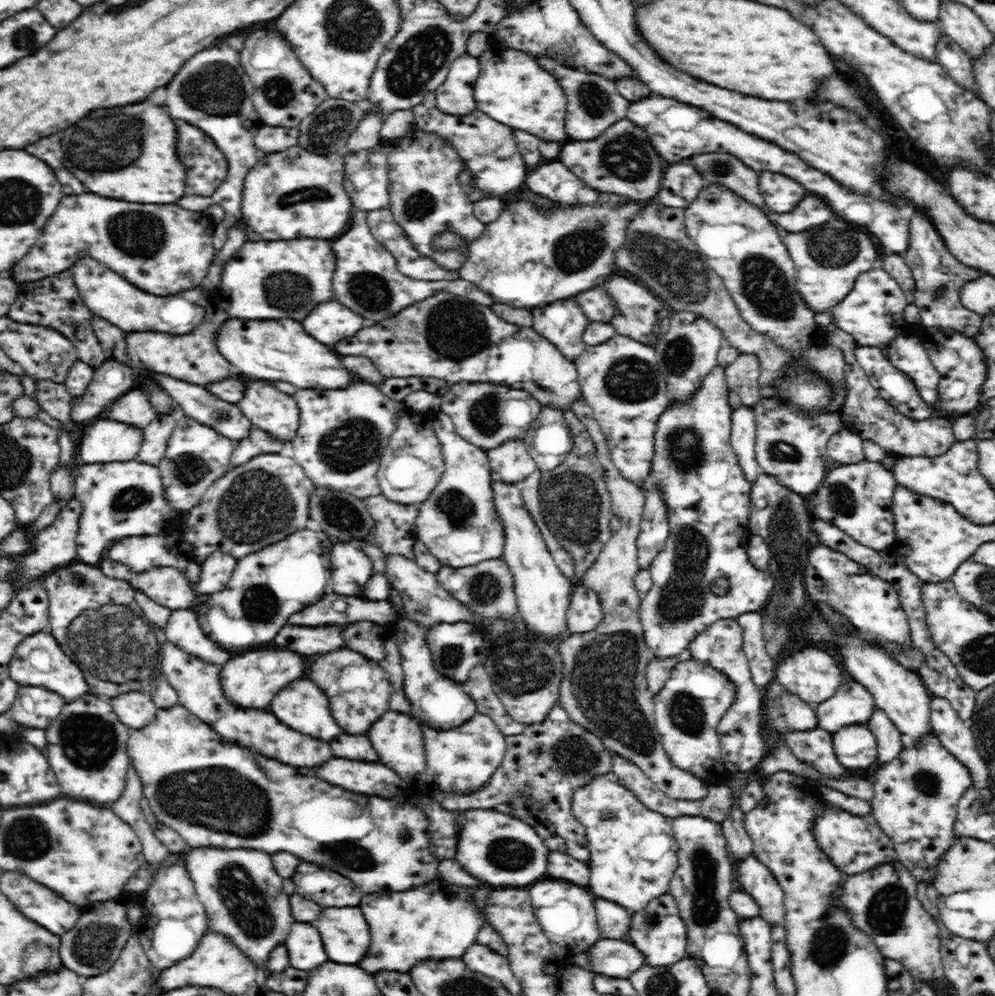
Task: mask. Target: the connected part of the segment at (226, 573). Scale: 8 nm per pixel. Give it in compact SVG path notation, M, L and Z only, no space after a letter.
M213 552L200 563L202 573L198 583L194 584L195 590L200 594L214 594L224 590L236 565L236 557L225 552Z

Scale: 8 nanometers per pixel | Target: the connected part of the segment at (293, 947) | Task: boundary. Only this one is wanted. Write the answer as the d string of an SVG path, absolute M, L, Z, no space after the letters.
M294 924L286 939L289 963L298 970L309 971L328 961L320 934L310 924Z

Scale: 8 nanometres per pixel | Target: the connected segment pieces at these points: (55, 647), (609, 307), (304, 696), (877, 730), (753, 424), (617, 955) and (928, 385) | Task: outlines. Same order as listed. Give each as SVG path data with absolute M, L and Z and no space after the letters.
M50 630L38 631L32 636L28 635L18 646L8 666L9 676L20 686L39 686L55 692L66 703L81 700L82 696L89 694L88 684L84 680L82 670L62 650L59 642L51 635Z
M604 287L590 288L590 291L580 292L574 300L582 305L582 312L591 322L610 323L617 314L617 305Z
M304 678L298 680L298 684L290 682L288 686L290 688L282 688L282 692L274 696L268 706L268 710L278 717L280 722L302 734L314 736L314 738L320 738L320 740L332 740L332 738L342 734L340 726L332 718L328 696L316 686L314 681L310 682L310 680Z
M875 706L866 725L874 733L878 749L878 759L873 769L898 758L906 742L904 735L898 730L893 720L890 720L886 711Z
M748 405L734 408L732 412L730 446L734 449L743 476L753 483L762 473L756 460L754 446L757 444L757 417Z
M601 937L586 951L596 975L628 979L645 965L644 954L626 940Z
M895 336L894 340L884 348L888 361L901 372L908 375L920 391L920 397L929 405L938 402L938 384L941 374L930 361L926 347L919 338L908 336Z

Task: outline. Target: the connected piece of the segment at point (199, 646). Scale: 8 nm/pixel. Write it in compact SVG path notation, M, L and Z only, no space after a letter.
M195 607L171 611L164 629L168 641L210 664L223 665L234 657L204 634Z

